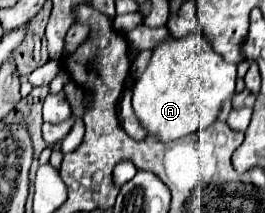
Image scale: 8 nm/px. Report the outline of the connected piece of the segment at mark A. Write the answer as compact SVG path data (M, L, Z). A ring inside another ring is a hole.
M201 32L187 34L185 38L167 38L161 44L157 44L151 52L153 54L147 68L141 76L137 76L133 84L133 110L147 134L155 134L161 142L171 142L213 124L217 120L221 104L225 100L231 100L231 96L235 94L235 64L225 62L223 56L211 48L211 44Z

